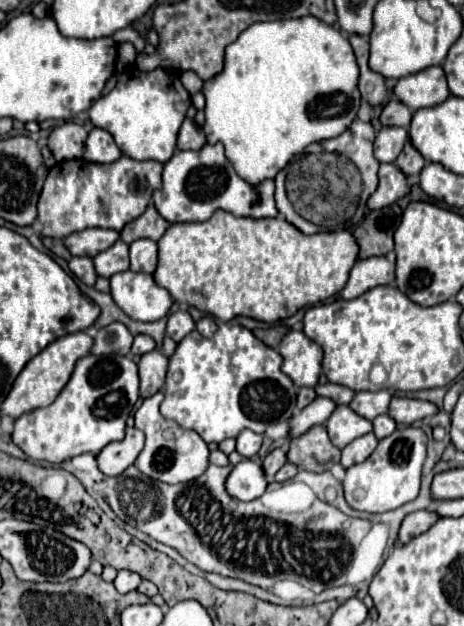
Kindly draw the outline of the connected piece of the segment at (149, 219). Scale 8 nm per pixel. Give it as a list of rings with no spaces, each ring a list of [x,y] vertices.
[[[150,204],[146,208],[146,212],[142,216],[138,216],[138,220],[132,220],[130,224],[126,224],[126,228],[120,232],[120,240],[124,240],[126,244],[132,244],[138,238],[160,240],[162,234],[168,230],[168,226],[170,226],[170,222],[158,214],[154,204]]]

